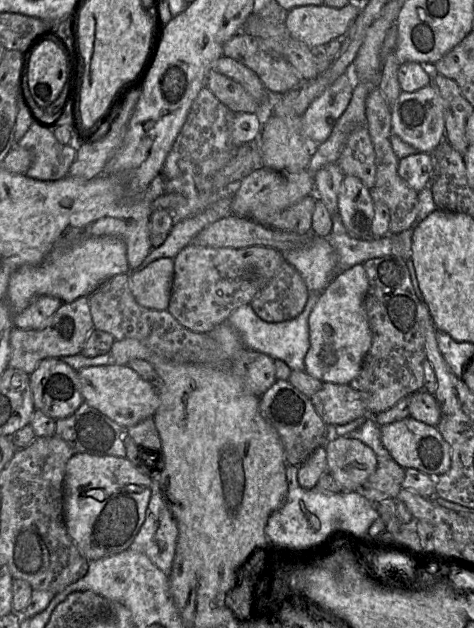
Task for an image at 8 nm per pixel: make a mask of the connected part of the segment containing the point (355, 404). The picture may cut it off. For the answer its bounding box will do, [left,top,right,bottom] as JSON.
[310,383,371,426]

